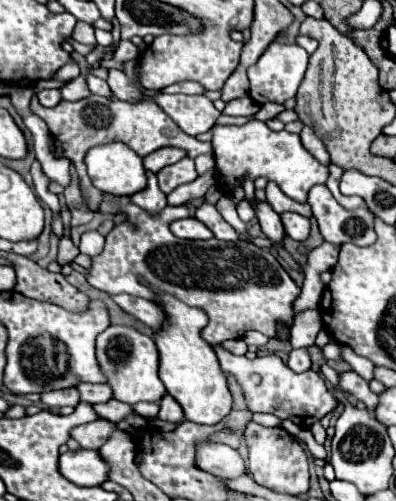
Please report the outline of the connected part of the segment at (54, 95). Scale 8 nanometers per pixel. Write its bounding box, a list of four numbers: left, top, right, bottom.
[37,90,61,108]

